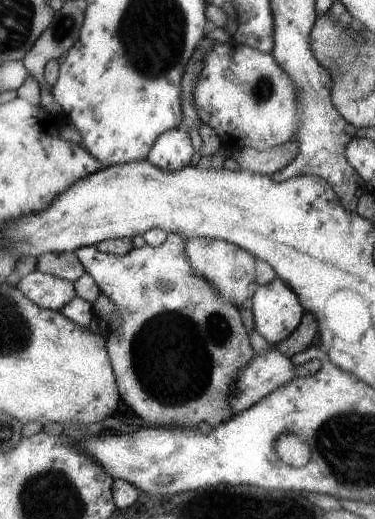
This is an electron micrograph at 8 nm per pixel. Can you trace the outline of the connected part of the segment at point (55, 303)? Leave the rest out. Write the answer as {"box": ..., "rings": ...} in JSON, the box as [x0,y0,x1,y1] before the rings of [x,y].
{"box":[17,270,77,311],"rings":[[[38,270],[21,277],[17,288],[36,305],[58,311],[77,296],[73,282]]]}

